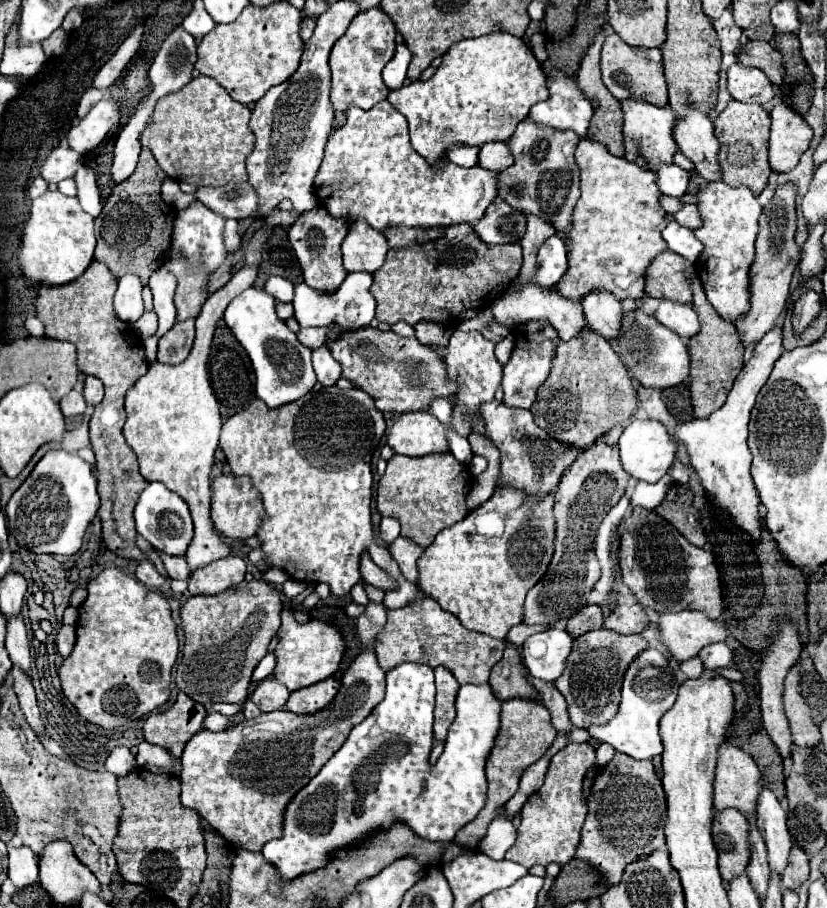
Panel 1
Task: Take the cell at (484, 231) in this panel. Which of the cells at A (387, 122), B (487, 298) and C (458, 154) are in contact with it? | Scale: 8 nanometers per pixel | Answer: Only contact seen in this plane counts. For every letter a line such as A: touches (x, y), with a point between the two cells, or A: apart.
A: touches (484, 212)
B: touches (490, 243)
C: apart

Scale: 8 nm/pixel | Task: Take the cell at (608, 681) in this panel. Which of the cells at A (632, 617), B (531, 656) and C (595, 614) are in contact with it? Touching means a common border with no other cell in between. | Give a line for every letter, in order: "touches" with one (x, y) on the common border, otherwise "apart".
A: touches (619, 633)
B: touches (565, 660)
C: touches (587, 631)

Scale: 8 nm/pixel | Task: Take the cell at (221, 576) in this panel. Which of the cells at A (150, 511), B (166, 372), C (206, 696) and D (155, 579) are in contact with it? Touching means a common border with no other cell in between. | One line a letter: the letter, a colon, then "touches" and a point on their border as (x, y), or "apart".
A: apart
B: touches (210, 563)
C: touches (218, 593)
D: apart

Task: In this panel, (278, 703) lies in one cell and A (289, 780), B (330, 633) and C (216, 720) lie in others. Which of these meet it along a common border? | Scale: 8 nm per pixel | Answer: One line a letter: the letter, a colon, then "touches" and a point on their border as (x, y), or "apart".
A: touches (273, 711)
B: touches (281, 683)
C: apart

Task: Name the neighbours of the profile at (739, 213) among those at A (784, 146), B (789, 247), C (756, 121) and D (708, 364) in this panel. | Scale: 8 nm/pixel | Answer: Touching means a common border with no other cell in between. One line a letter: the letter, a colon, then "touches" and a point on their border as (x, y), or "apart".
A: apart
B: touches (749, 267)
C: touches (739, 186)
D: touches (711, 303)

